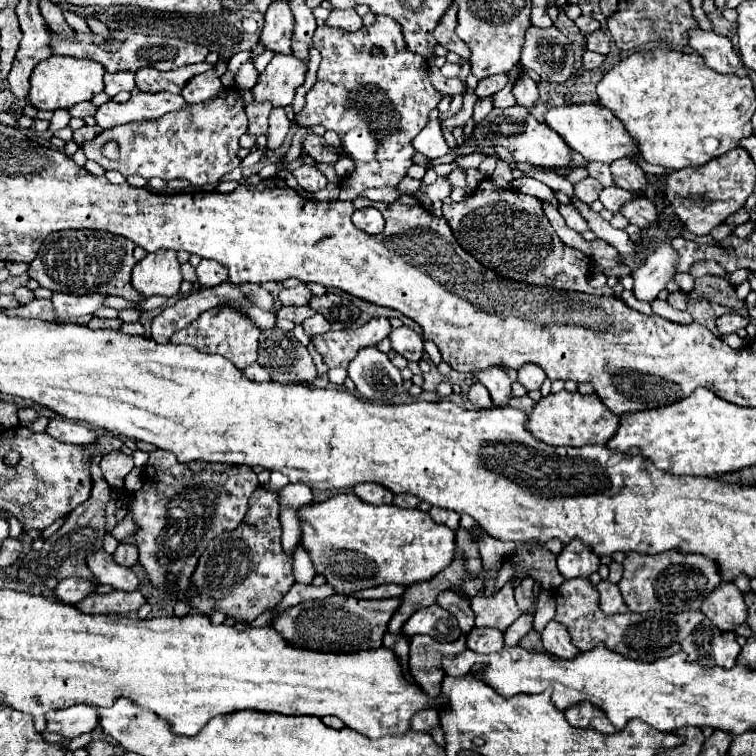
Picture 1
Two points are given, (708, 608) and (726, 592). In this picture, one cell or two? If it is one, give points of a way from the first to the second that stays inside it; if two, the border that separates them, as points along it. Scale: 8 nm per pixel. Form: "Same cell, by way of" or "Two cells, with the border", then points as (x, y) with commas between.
Same cell, by way of (714, 599)

